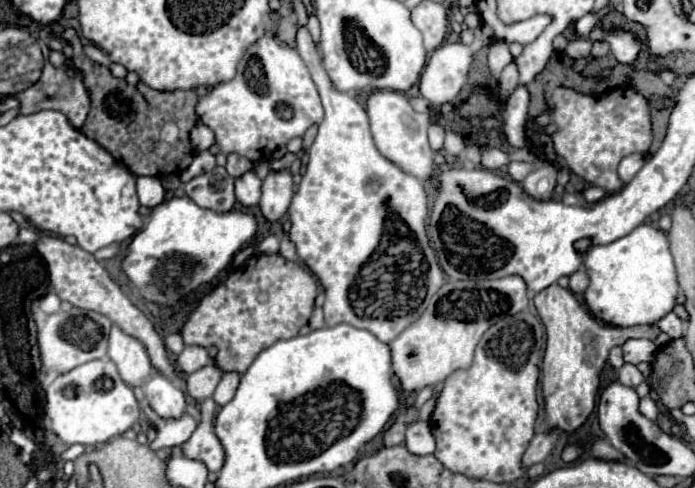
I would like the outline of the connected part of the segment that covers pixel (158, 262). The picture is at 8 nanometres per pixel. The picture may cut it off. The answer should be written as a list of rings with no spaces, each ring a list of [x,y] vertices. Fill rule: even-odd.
[[[175,196],[151,208],[145,226],[131,238],[121,268],[145,302],[171,308],[185,294],[211,282],[241,246],[251,240],[255,230],[257,220],[247,212],[233,210],[229,214],[217,214],[199,208],[187,196]]]

